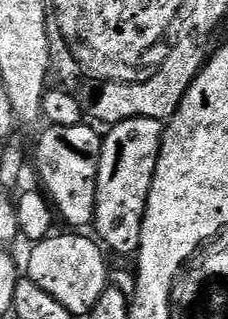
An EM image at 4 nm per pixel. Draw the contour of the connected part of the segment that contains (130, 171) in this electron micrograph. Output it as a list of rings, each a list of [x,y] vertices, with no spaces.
[[[131,118],[112,125],[104,133],[101,141],[101,157],[99,158],[99,174],[95,190],[95,214],[92,227],[97,228],[95,236],[110,253],[118,252],[121,256],[132,257],[141,251],[141,231],[143,218],[147,210],[147,198],[151,194],[151,182],[155,174],[157,159],[161,153],[163,135],[162,121],[155,118]]]

